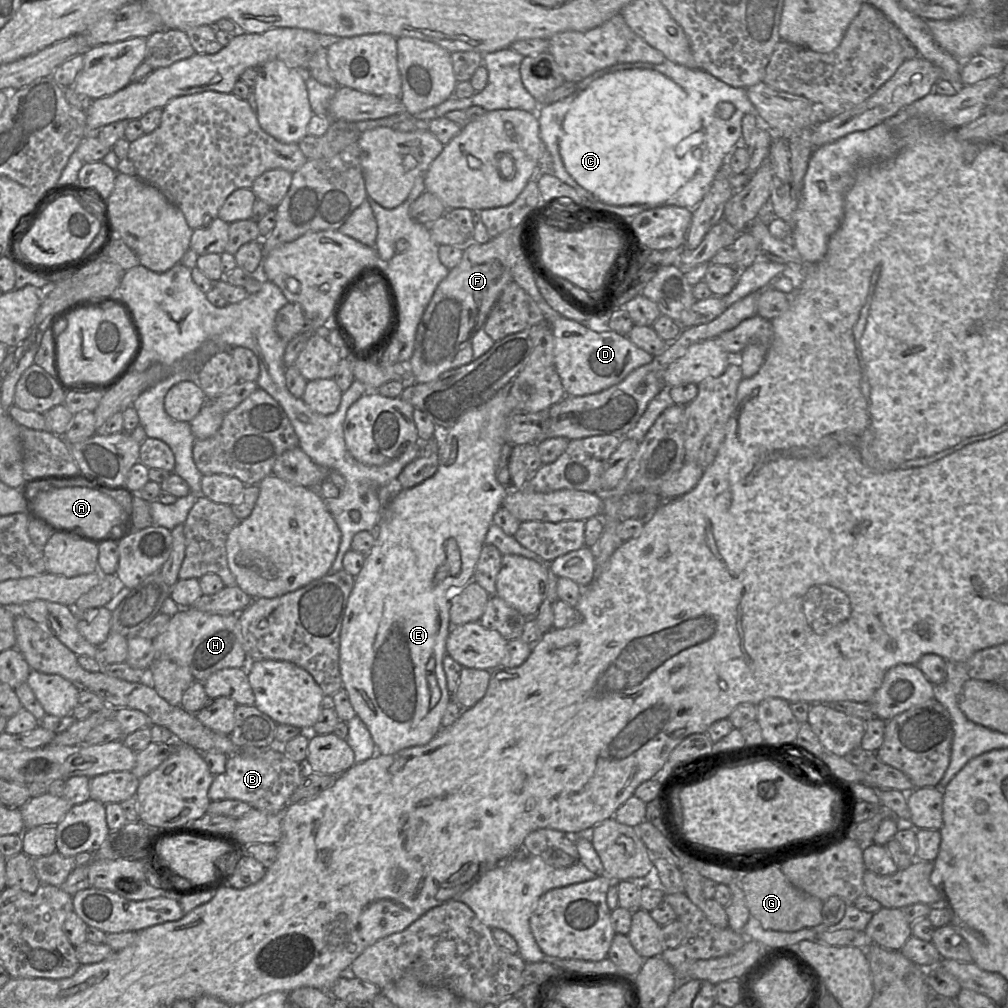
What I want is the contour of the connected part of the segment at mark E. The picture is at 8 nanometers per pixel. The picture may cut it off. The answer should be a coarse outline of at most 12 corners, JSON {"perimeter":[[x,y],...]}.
{"perimeter":[[509,383],[433,438],[354,579],[342,687],[377,753],[453,695],[450,595],[508,494]]}

